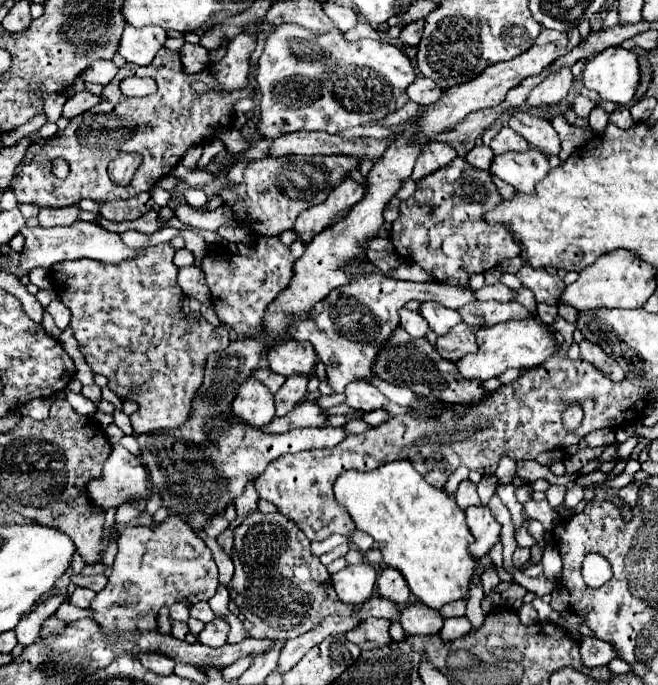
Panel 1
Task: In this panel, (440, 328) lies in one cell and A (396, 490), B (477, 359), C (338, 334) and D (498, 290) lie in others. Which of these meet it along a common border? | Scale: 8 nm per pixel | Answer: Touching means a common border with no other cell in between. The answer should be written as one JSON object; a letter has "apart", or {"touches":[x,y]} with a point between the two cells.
{"A":"apart","B":"apart","C":{"touches":[440,303]},"D":"apart"}

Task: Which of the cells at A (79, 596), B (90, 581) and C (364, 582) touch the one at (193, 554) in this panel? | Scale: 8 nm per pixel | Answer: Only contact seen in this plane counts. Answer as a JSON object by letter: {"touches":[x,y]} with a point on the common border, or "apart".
{"A":{"touches":[92,599]},"B":{"touches":[107,583]},"C":"apart"}

